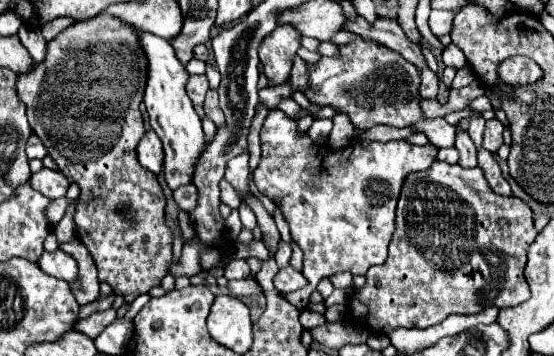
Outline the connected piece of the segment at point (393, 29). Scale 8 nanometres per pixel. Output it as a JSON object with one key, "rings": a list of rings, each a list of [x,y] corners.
{"rings":[[[357,16],[355,20],[349,18],[349,20],[343,24],[343,30],[345,30],[345,32],[351,32],[351,34],[357,34],[357,36],[361,36],[361,38],[365,38],[365,40],[375,40],[375,42],[379,42],[379,44],[383,44],[383,46],[395,50],[395,52],[399,52],[405,60],[409,60],[411,64],[415,64],[419,70],[427,66],[425,60],[423,60],[423,56],[421,56],[419,44],[413,44],[413,42],[405,36],[403,28],[401,28],[395,20],[377,18],[377,20],[371,24],[371,22],[367,22],[365,18]]]}

